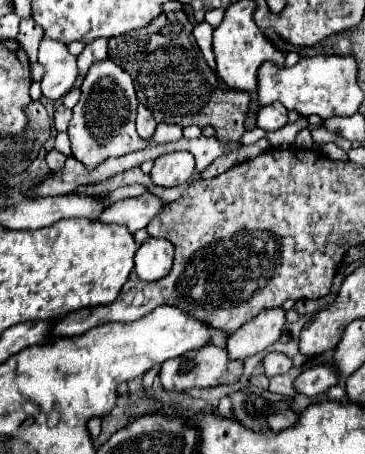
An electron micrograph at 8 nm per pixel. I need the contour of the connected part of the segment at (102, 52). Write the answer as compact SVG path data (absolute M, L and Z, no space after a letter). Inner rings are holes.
M94 40L90 44L84 46L82 54L78 56L78 68L80 68L80 76L84 76L88 72L88 68L96 62L108 58L108 40Z

